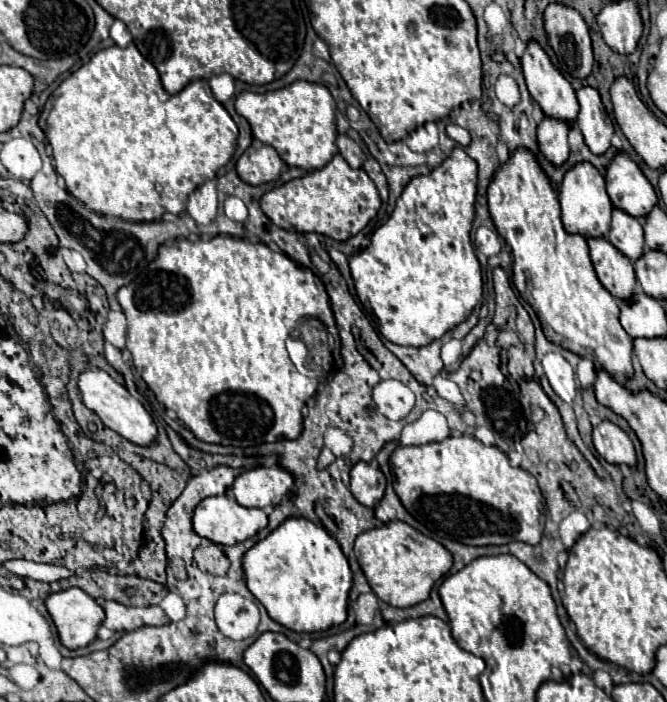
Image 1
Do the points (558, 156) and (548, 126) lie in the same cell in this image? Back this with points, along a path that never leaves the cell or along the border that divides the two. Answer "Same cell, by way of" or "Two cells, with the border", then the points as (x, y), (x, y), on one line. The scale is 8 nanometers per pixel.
Same cell, by way of (560, 133)

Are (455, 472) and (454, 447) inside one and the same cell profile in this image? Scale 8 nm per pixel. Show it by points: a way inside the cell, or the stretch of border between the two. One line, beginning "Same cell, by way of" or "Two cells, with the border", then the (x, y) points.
Same cell, by way of (452, 459)

